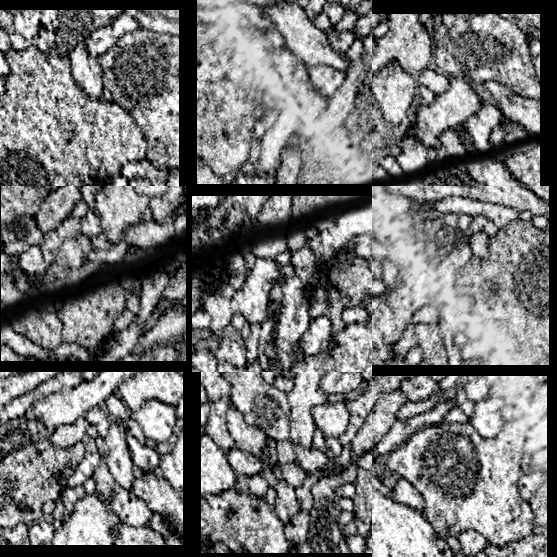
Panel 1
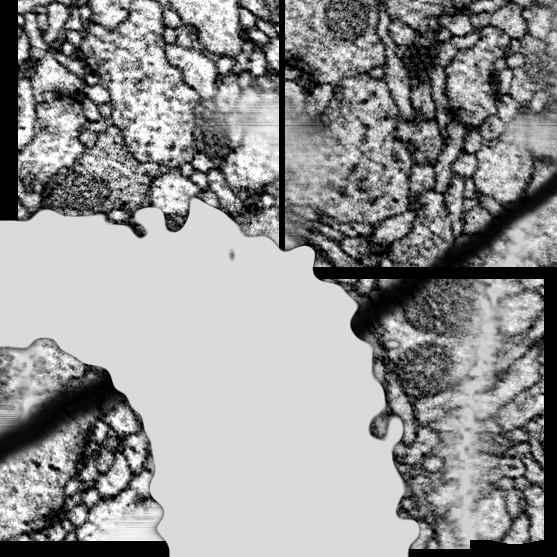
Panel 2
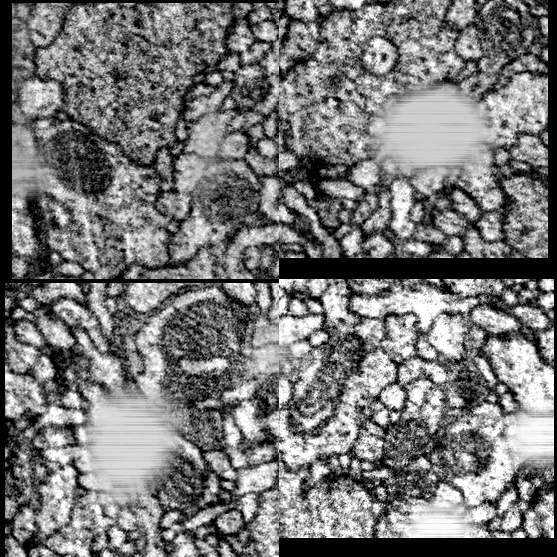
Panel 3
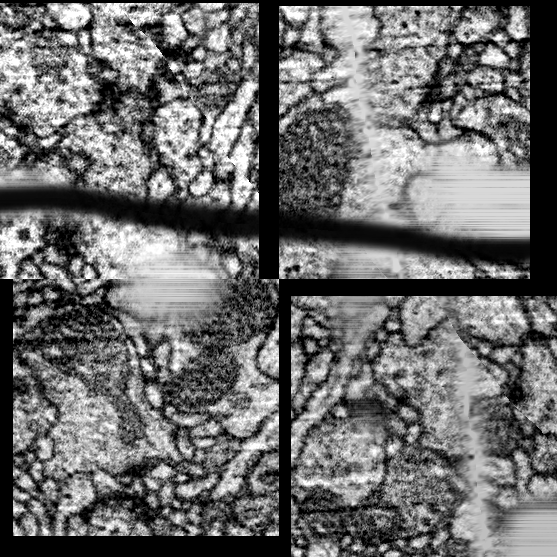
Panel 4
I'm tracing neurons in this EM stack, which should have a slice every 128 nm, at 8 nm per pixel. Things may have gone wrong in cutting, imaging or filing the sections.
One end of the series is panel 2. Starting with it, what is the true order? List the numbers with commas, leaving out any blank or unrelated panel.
2, 4, 3, 1

